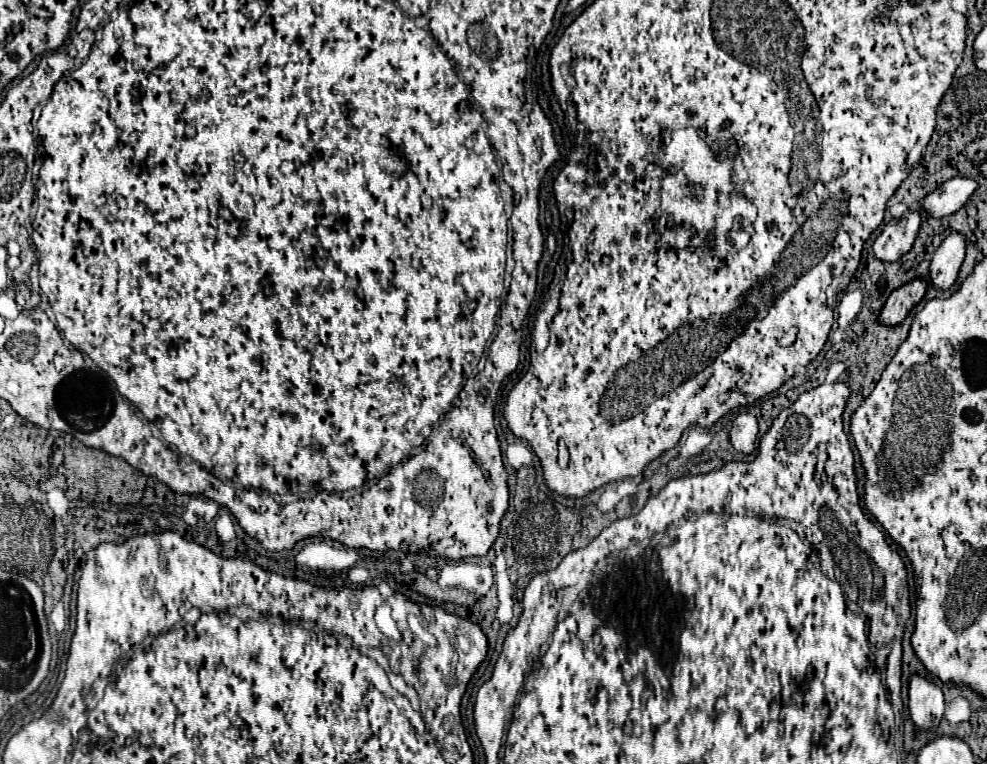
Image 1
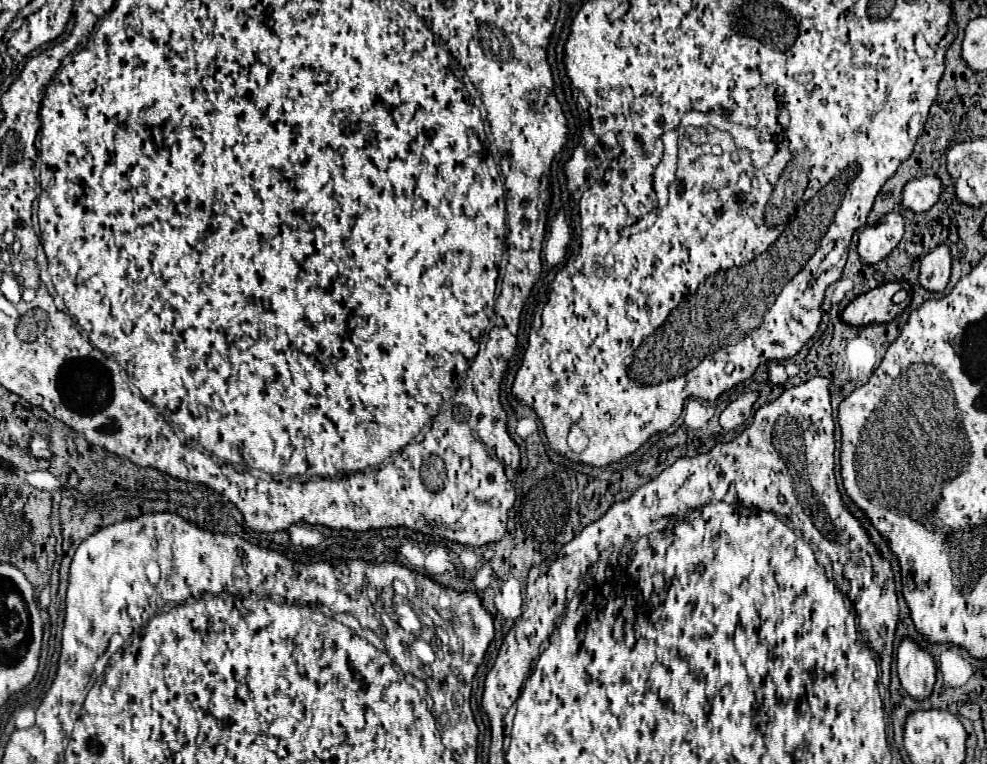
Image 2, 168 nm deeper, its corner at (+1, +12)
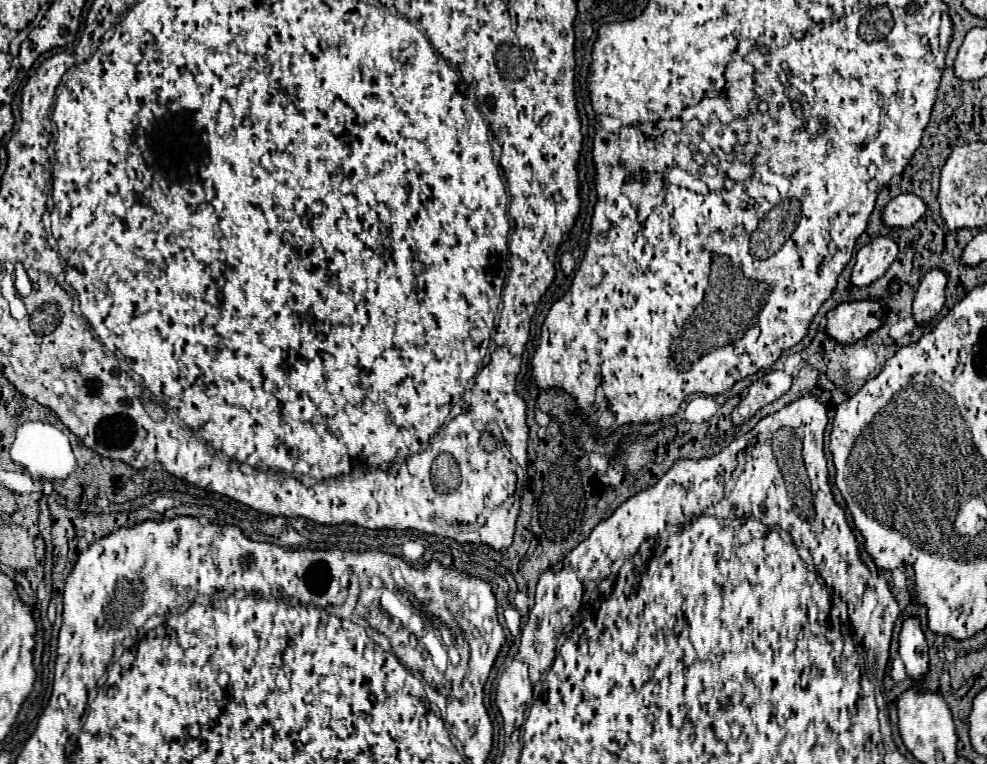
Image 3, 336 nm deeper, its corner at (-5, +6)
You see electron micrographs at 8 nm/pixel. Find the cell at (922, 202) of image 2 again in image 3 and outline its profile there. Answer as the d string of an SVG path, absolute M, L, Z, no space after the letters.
M912 193L894 197L882 211L882 223L892 229L908 229L926 213L926 205Z

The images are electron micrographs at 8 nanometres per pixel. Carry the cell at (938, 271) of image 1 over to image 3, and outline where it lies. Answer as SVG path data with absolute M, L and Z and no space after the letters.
M932 269L920 281L912 303L912 317L918 325L934 319L944 307L944 289L946 289L946 273L940 269Z

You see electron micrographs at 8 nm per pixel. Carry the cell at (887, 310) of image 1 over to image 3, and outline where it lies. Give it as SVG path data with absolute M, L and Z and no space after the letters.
M866 299L840 303L826 313L826 335L842 345L852 345L882 325L882 303Z

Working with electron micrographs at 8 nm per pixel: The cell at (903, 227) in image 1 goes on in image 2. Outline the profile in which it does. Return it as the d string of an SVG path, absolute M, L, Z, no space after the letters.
M898 211L884 215L878 223L864 227L858 239L858 253L864 263L882 261L904 237L904 217Z

